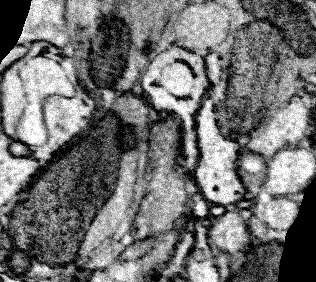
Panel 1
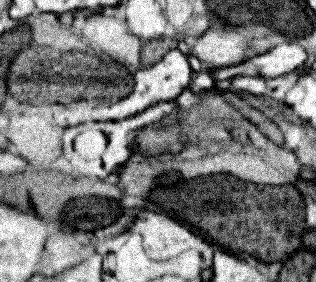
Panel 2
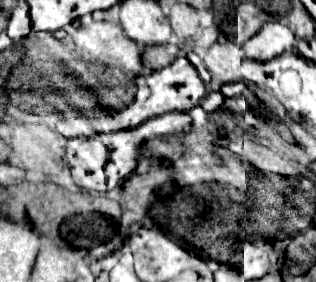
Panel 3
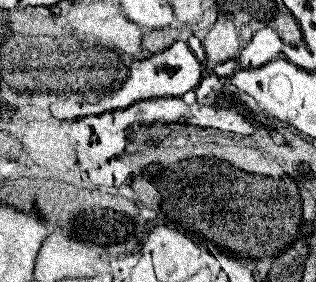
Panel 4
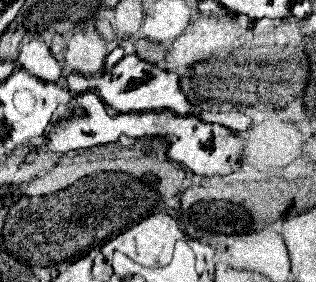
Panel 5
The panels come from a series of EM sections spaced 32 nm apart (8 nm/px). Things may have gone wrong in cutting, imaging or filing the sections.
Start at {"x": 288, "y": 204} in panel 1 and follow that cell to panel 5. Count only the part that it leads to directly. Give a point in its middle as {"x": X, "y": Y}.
{"x": 128, "y": 15}

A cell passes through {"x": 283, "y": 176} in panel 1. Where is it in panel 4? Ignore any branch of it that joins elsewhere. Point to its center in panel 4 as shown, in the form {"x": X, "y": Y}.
{"x": 145, "y": 3}

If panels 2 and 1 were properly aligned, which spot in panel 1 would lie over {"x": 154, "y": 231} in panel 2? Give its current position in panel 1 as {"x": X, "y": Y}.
{"x": 71, "y": 108}

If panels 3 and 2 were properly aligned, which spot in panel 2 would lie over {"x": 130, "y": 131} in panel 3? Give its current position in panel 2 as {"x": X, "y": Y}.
{"x": 128, "y": 122}

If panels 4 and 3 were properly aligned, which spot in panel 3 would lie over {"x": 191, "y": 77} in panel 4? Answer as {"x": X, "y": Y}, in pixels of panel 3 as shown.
{"x": 198, "y": 94}

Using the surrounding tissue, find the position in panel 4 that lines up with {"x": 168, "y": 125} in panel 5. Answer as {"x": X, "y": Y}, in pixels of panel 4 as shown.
{"x": 133, "y": 118}

